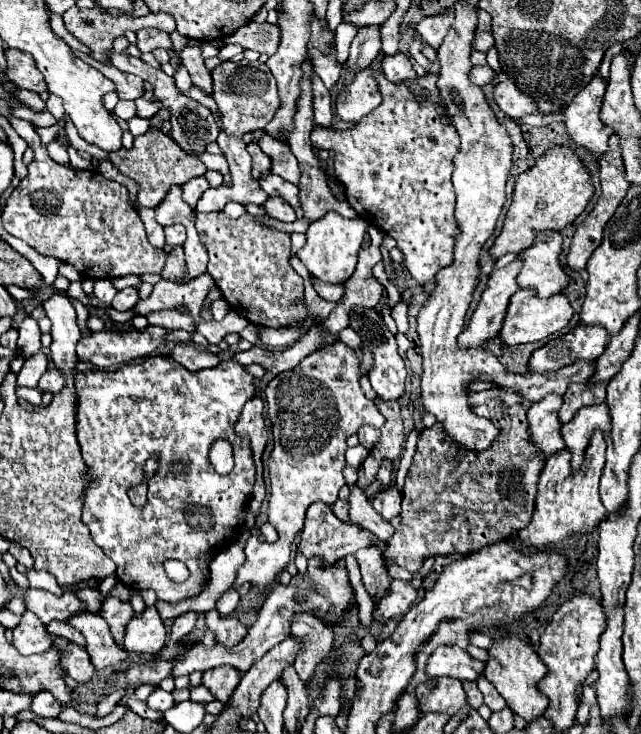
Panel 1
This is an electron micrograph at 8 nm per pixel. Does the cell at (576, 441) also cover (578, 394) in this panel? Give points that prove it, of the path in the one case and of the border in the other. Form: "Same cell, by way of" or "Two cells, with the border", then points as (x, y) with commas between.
Two cells, with the border (564, 425), (568, 424), (576, 416), (576, 413), (581, 408), (584, 408), (585, 406), (606, 403)

